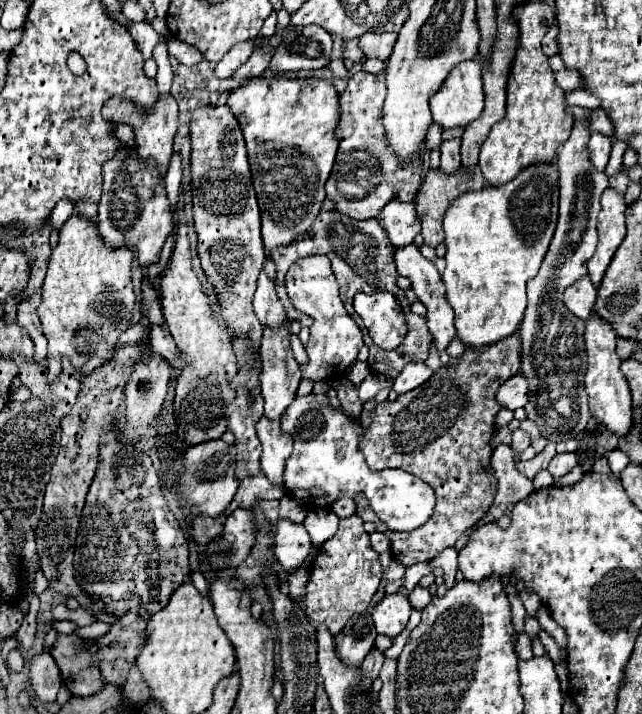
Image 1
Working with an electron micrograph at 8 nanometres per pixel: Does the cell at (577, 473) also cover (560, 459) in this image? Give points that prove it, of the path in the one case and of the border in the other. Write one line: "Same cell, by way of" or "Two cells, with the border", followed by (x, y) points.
Two cells, with the border (554, 479), (558, 479), (565, 476), (566, 474), (571, 472), (571, 470), (578, 464)

